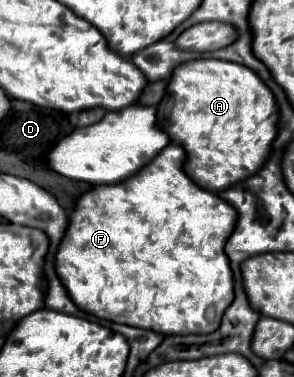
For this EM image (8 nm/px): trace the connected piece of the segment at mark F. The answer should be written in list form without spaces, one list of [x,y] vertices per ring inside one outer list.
[[[170,144],[154,158],[154,162],[148,162],[130,180],[112,184],[112,186],[96,186],[94,190],[80,196],[76,210],[70,216],[66,238],[62,240],[56,254],[56,272],[62,284],[66,286],[70,298],[80,310],[102,320],[110,320],[110,322],[118,322],[118,324],[126,324],[134,328],[144,328],[144,330],[154,330],[166,336],[168,334],[210,334],[210,330],[218,330],[218,322],[222,320],[226,306],[230,306],[230,302],[234,300],[232,270],[230,270],[230,260],[226,258],[226,252],[224,252],[224,242],[234,232],[234,222],[238,222],[238,212],[234,212],[234,206],[228,206],[228,202],[222,200],[218,194],[196,186],[182,168],[184,160],[186,160],[186,152],[182,150],[182,146]]]

